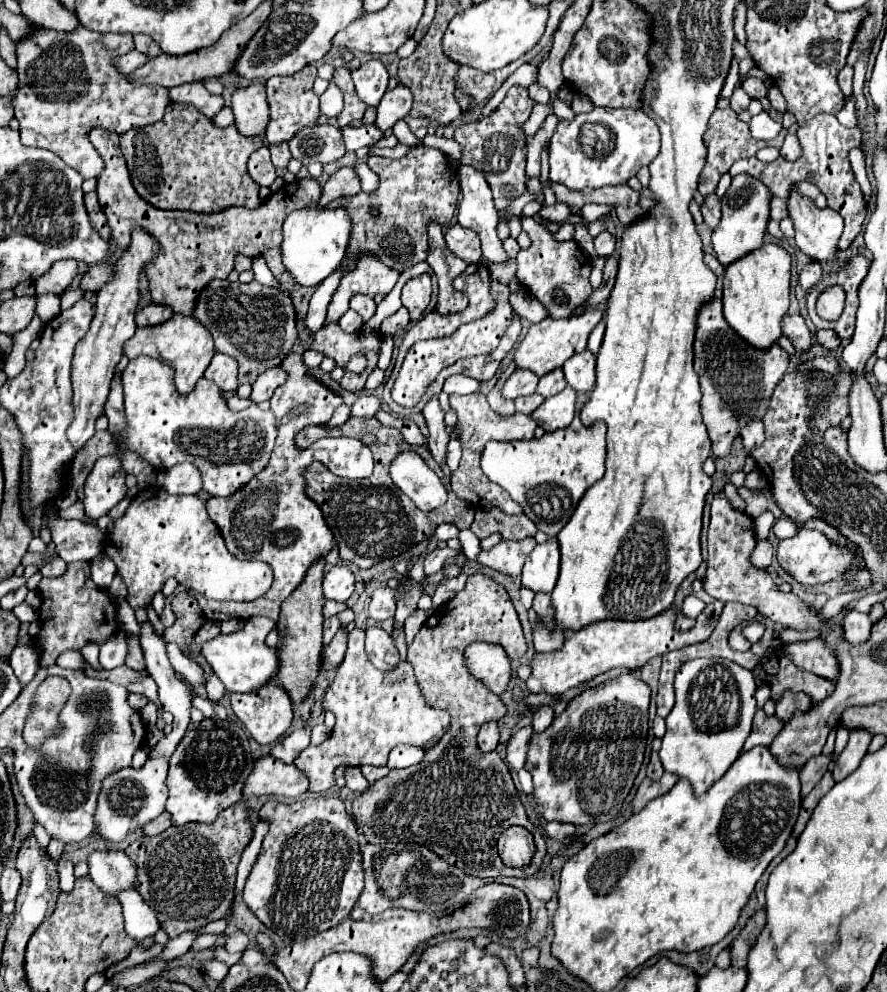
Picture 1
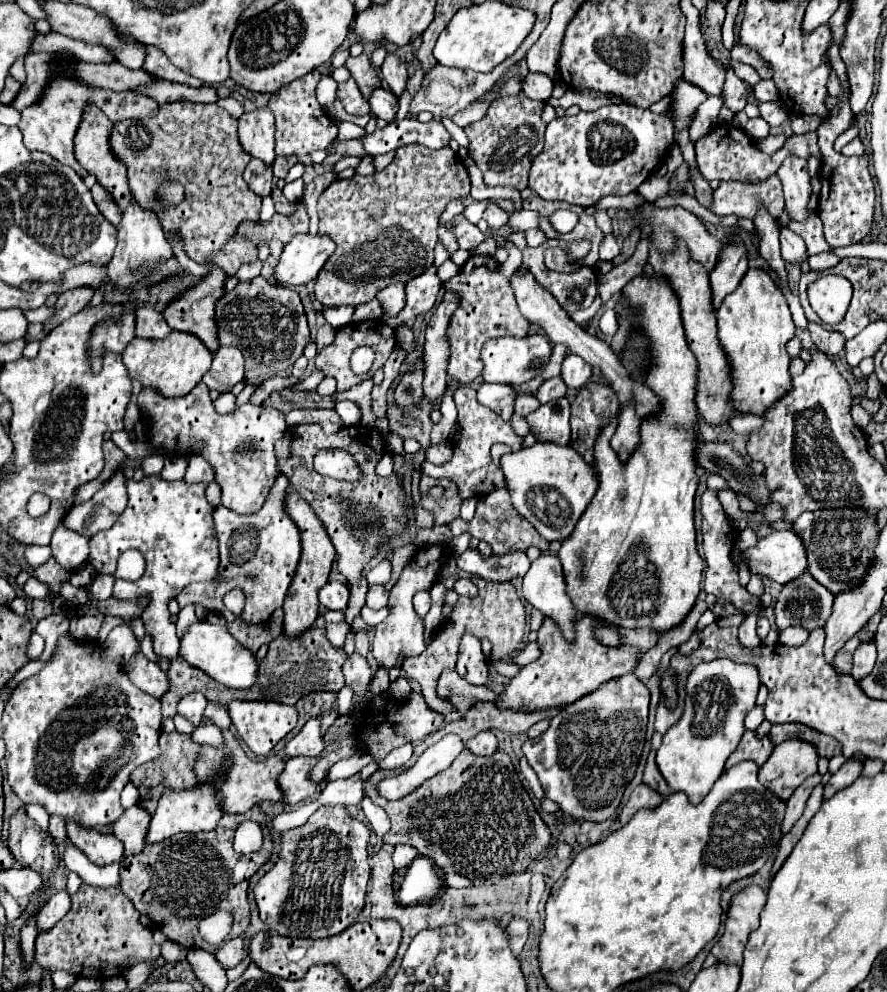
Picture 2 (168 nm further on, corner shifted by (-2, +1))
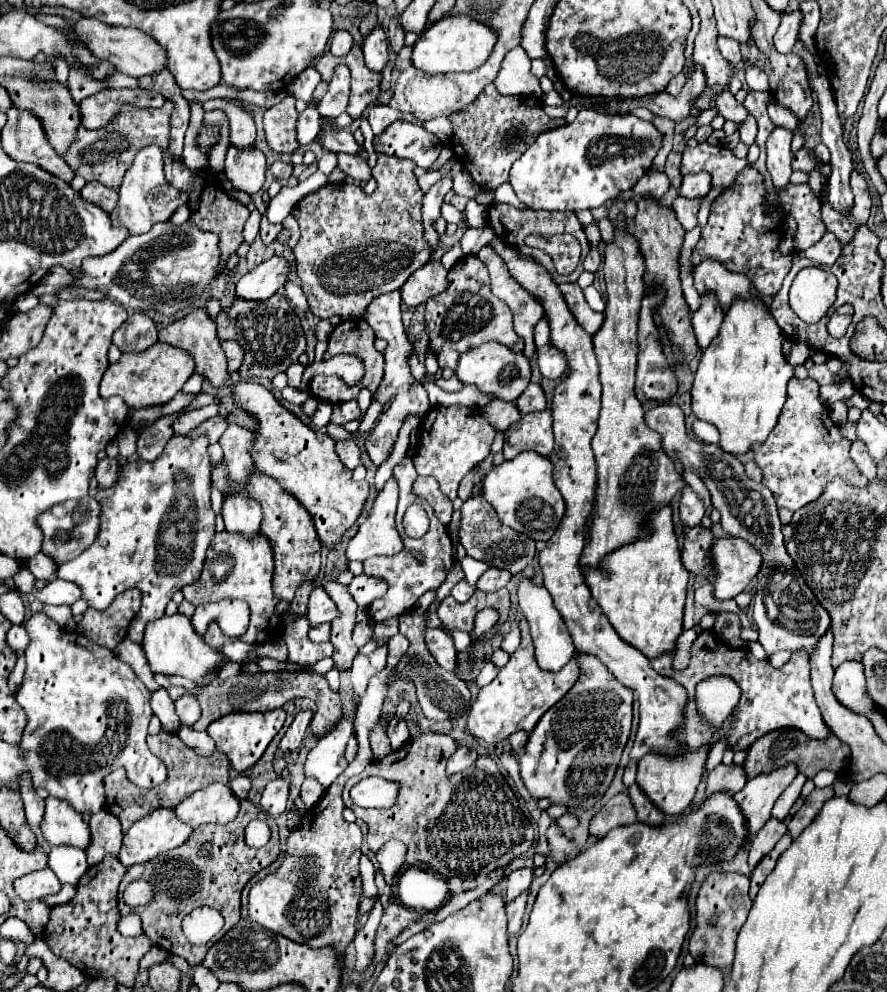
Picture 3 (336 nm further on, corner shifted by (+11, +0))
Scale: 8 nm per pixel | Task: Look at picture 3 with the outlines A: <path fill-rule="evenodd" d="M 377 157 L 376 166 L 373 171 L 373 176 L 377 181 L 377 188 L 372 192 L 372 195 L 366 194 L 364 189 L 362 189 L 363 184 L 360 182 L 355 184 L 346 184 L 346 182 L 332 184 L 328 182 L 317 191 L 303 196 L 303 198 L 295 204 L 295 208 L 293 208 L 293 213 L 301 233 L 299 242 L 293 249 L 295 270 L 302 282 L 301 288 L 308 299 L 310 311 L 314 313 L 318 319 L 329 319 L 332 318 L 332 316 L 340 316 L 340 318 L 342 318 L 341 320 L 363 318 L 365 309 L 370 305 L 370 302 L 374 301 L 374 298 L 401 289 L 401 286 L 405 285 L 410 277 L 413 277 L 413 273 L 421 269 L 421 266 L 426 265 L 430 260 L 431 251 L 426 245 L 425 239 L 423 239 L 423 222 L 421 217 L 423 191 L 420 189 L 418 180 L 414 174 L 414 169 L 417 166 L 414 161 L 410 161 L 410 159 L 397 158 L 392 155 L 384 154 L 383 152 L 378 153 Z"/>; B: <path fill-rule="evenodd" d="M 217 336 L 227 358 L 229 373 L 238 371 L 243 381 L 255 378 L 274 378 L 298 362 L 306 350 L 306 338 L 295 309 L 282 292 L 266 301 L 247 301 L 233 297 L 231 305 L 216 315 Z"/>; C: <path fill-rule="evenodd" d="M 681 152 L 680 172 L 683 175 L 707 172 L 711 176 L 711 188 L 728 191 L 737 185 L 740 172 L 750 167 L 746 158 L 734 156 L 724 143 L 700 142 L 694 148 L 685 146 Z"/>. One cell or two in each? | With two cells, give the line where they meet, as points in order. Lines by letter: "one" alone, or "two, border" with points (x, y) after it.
A: one
B: two, border (221, 341), (226, 339), (235, 341), (241, 348), (243, 356), (237, 370)
C: one

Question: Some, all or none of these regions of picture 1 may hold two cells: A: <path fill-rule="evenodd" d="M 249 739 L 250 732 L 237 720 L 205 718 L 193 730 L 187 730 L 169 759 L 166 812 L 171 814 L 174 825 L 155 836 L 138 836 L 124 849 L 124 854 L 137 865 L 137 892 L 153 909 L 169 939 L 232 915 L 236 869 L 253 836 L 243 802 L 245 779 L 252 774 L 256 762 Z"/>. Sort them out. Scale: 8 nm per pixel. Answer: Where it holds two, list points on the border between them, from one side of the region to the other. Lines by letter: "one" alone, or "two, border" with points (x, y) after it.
A: two, border (242, 801), (226, 807), (210, 822), (188, 821), (173, 825)

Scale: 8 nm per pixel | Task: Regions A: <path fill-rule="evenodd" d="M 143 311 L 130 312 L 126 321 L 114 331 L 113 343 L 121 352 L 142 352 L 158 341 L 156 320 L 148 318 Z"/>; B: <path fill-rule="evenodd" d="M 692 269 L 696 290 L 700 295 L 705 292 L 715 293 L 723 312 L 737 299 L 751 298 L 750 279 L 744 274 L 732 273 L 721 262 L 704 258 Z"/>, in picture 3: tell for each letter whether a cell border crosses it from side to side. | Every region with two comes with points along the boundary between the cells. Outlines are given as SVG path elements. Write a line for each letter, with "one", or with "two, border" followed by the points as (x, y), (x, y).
A: one
B: one

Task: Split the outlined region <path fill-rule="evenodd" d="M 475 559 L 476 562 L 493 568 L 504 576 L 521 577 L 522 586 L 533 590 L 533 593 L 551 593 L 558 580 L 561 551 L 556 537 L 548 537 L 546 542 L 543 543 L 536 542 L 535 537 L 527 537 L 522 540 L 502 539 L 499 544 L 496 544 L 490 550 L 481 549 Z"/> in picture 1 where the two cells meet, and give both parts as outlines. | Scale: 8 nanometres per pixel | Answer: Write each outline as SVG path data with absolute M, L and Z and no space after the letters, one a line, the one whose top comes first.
M527 537L522 540L502 539L490 550L481 549L475 559L476 562L493 568L504 576L521 577L523 565L537 543L535 537Z
M556 537L537 543L522 570L522 586L536 592L551 593L558 580L561 551Z

